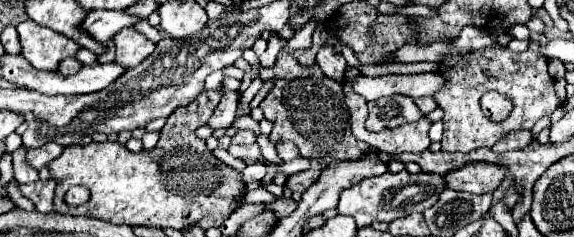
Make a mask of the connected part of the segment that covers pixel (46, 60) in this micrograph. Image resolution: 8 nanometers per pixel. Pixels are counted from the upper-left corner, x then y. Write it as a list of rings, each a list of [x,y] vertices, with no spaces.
[[[32,20],[18,24],[16,30],[22,42],[22,56],[38,70],[58,70],[64,58],[76,56],[80,50],[72,38],[38,26]]]

